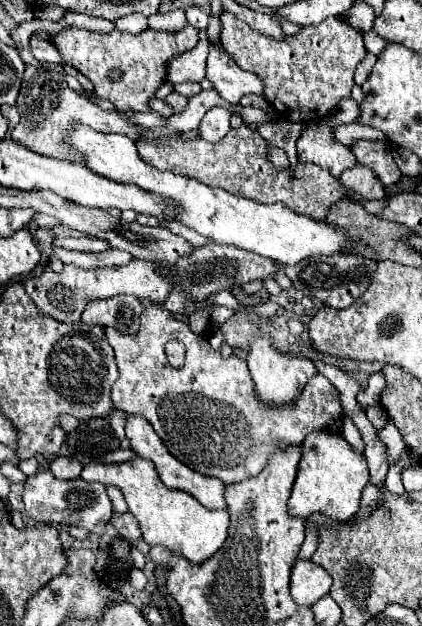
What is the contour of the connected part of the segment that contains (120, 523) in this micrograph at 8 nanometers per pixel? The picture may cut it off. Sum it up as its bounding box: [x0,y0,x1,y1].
[111,512,141,542]

